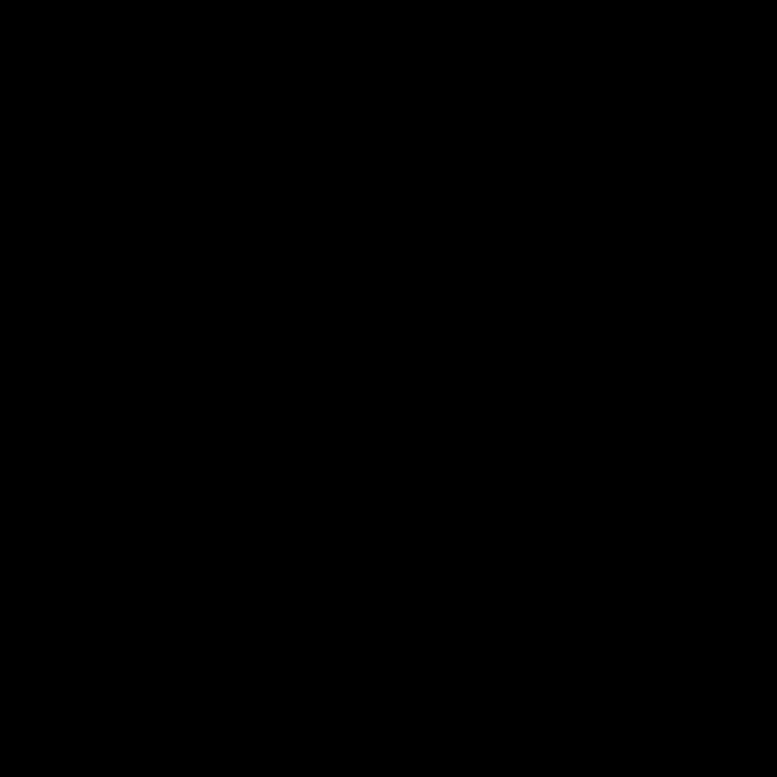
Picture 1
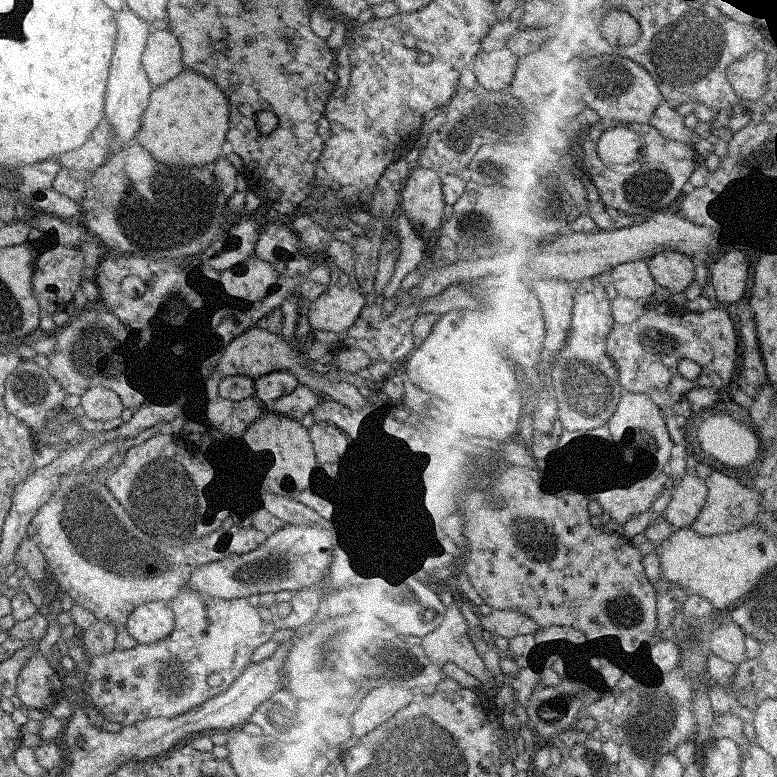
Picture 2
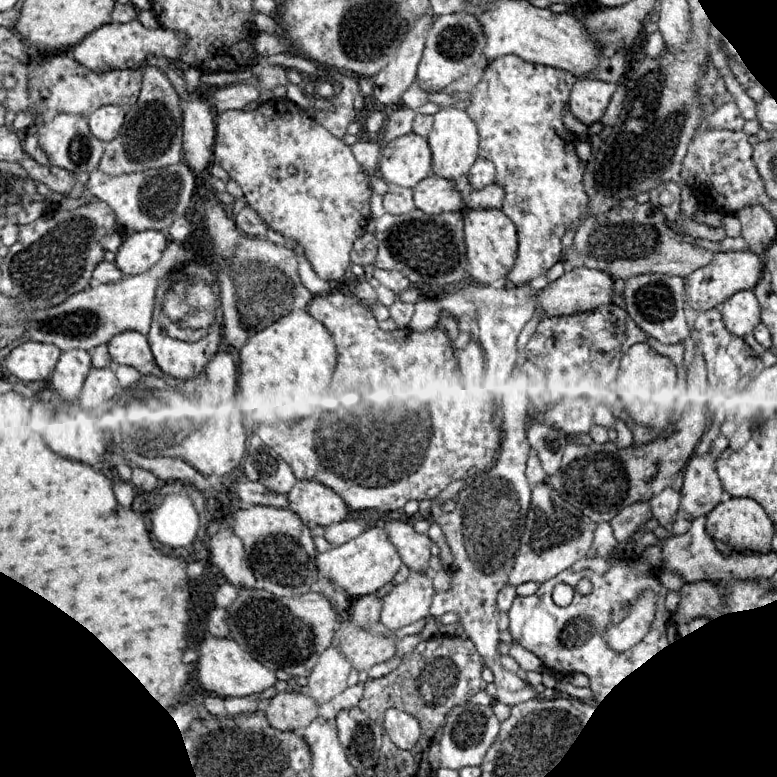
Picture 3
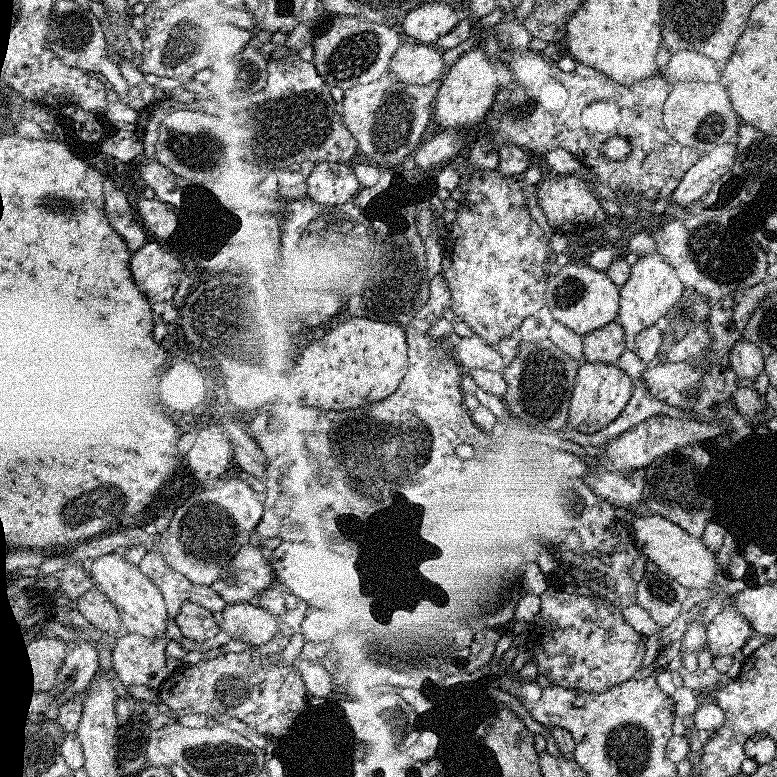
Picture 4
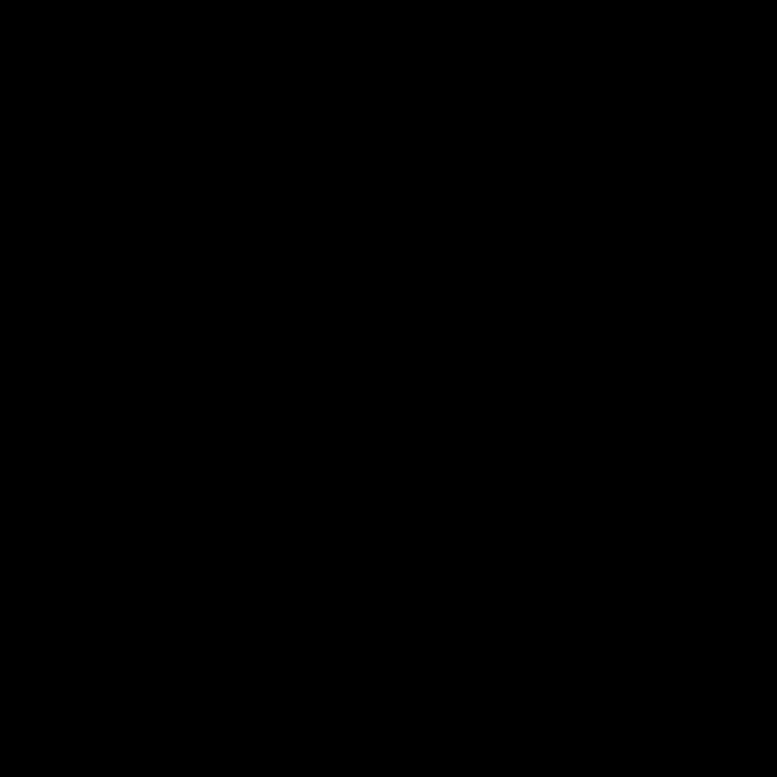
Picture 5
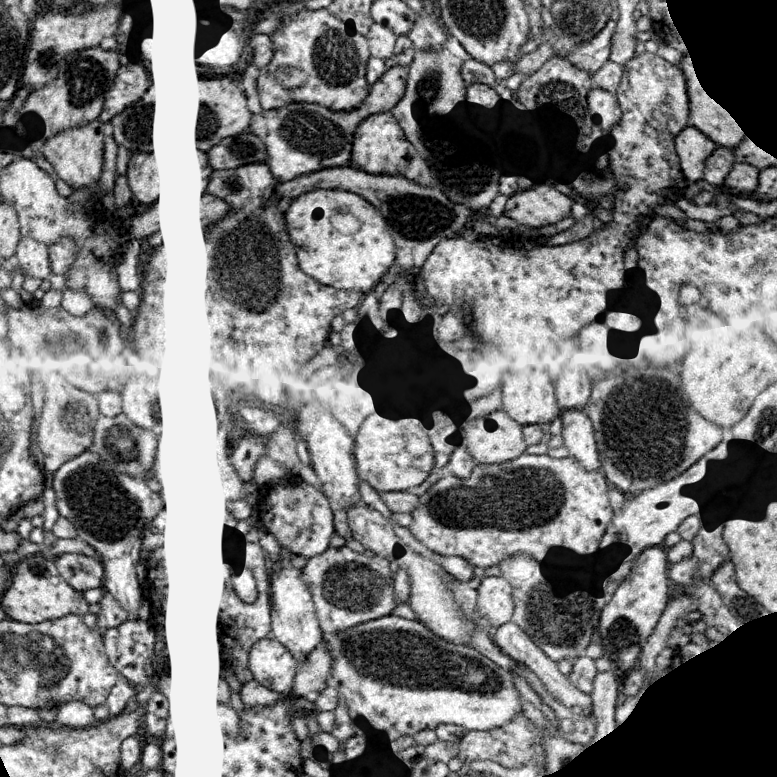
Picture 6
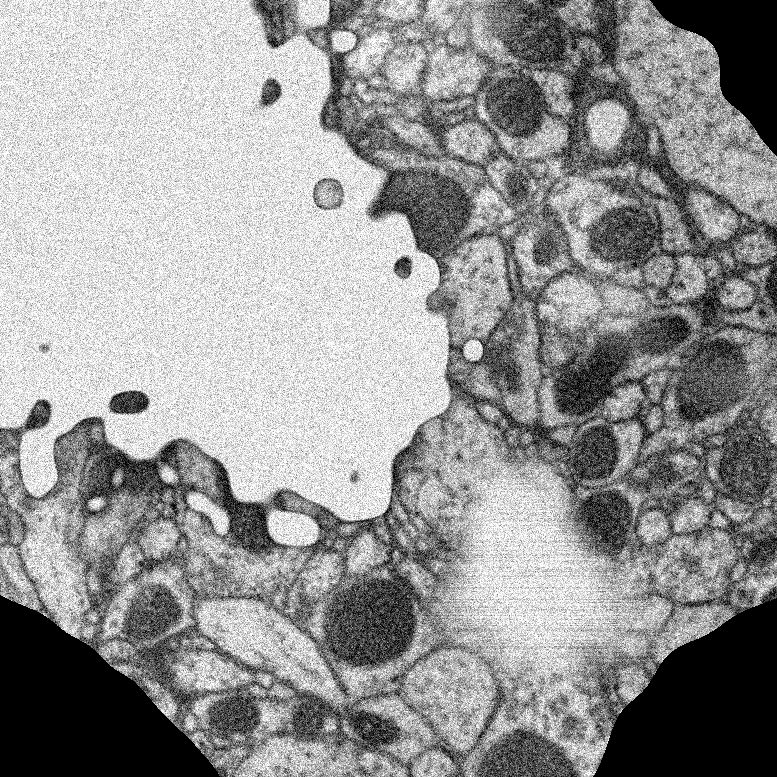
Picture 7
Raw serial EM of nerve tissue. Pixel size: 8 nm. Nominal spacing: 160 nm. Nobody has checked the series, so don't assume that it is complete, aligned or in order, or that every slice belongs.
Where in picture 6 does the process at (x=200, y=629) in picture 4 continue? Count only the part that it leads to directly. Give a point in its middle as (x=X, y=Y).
(x=5, y=235)

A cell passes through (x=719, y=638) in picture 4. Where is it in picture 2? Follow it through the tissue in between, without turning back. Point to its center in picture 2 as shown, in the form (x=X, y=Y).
(x=152, y=622)

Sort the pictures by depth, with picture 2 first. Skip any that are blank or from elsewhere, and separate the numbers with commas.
2, 6, 7, 3, 4

